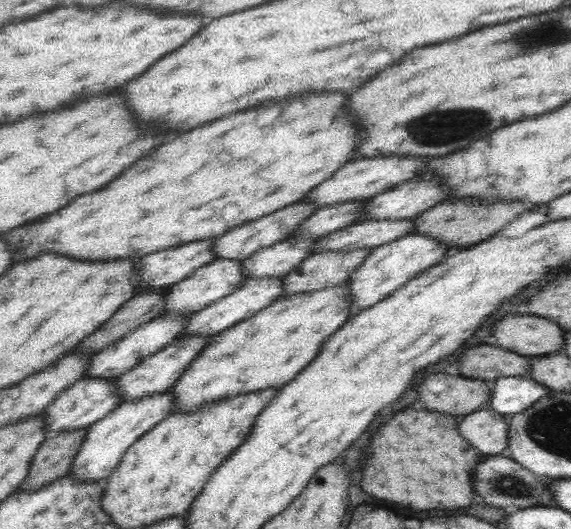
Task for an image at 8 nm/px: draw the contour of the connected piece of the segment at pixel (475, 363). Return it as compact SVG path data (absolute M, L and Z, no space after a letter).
M471 347L457 359L459 373L485 381L499 377L528 377L530 359L498 347Z

